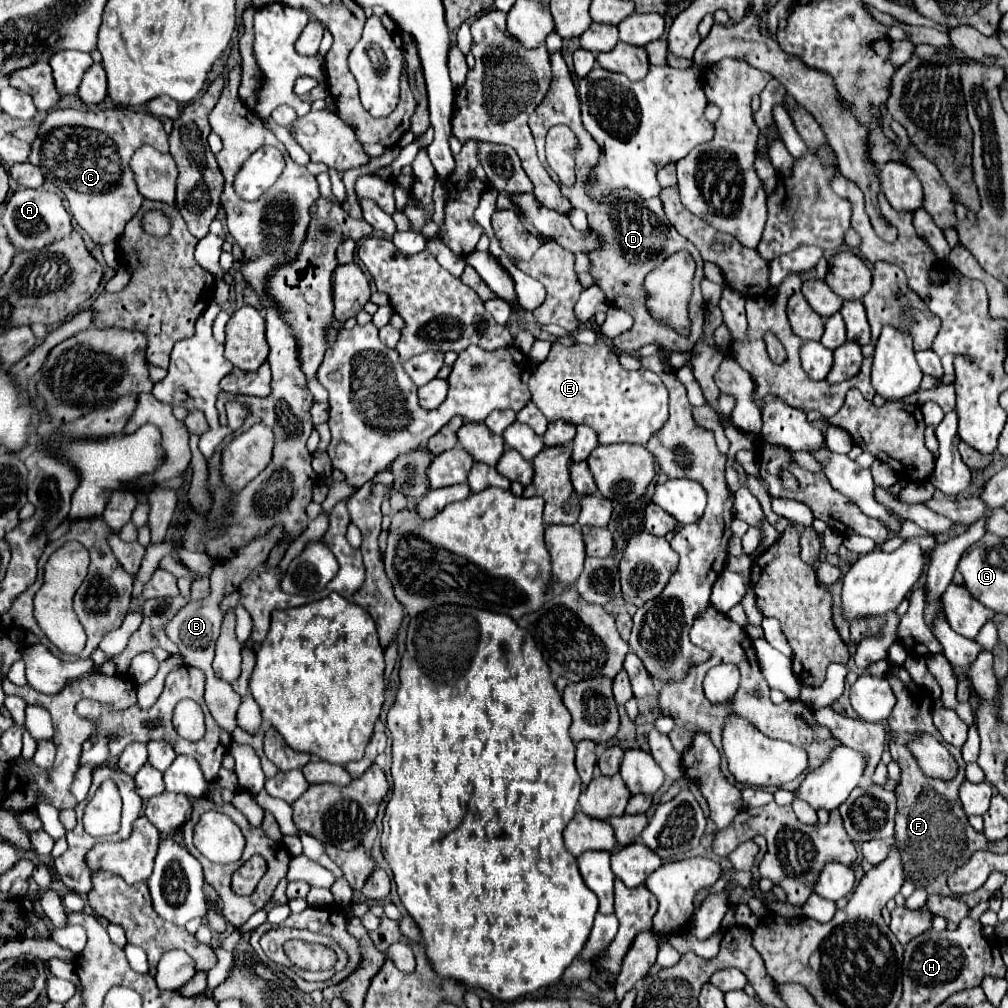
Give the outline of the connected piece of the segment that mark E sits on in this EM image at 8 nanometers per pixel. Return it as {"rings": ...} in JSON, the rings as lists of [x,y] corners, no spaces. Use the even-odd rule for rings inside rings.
{"rings":[[[599,336],[593,346],[573,344],[571,348],[553,342],[551,350],[547,360],[529,378],[531,402],[549,422],[563,420],[575,426],[591,426],[597,432],[599,444],[631,442],[643,446],[667,422],[669,400],[661,378],[647,368],[625,370],[619,364],[613,342],[605,336]]]}

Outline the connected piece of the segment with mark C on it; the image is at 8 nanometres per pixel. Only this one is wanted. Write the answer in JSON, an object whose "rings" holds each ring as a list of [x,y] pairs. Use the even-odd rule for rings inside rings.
{"rings":[[[51,110],[31,144],[29,162],[51,176],[53,184],[65,194],[73,218],[91,240],[117,240],[143,202],[129,168],[133,152],[143,144],[151,144],[161,152],[169,150],[161,122],[147,112]]]}

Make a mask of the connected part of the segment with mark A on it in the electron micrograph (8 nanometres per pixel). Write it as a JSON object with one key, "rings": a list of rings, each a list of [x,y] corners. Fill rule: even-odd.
{"rings":[[[29,188],[17,190],[5,204],[3,226],[17,252],[41,250],[45,246],[61,240],[63,236],[71,234],[71,230],[73,230],[71,216],[65,210],[61,198],[55,192],[45,192],[41,188],[39,190],[29,190]]]}

